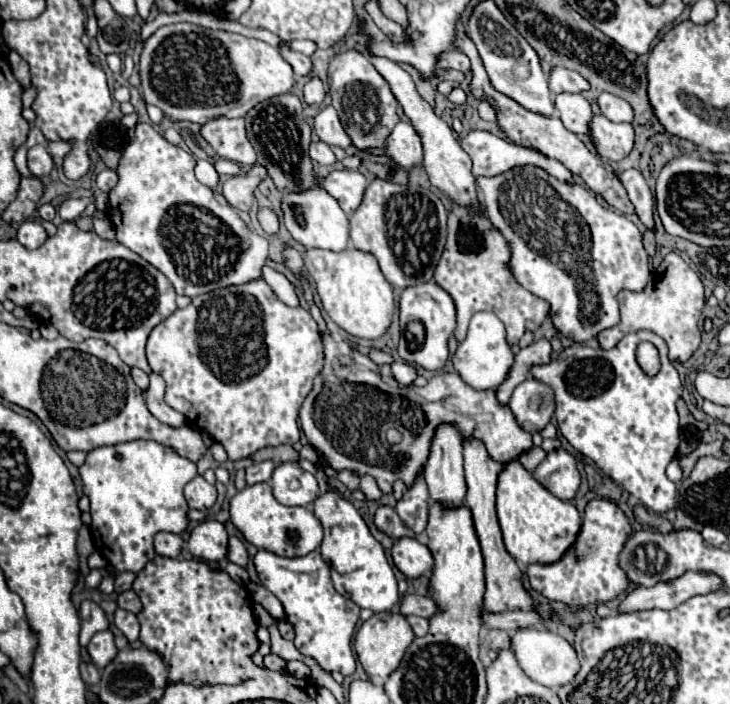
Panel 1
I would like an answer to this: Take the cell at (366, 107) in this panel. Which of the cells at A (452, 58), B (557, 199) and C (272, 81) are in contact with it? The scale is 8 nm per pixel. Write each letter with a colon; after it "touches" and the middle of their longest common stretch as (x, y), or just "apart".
A: apart
B: apart
C: apart

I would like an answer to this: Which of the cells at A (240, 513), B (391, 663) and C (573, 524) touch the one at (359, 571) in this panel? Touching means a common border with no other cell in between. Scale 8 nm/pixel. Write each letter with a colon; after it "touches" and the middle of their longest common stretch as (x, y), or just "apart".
A: touches (320, 524)
B: touches (382, 611)
C: apart

